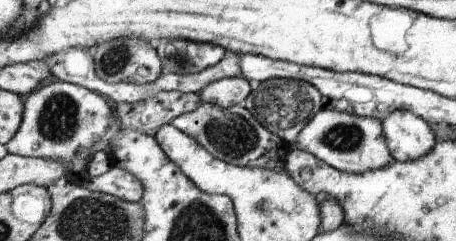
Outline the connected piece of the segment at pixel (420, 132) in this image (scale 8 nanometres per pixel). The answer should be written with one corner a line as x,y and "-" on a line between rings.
393,110
381,123
383,137
391,157
406,162
423,157
435,145
431,125
407,110

